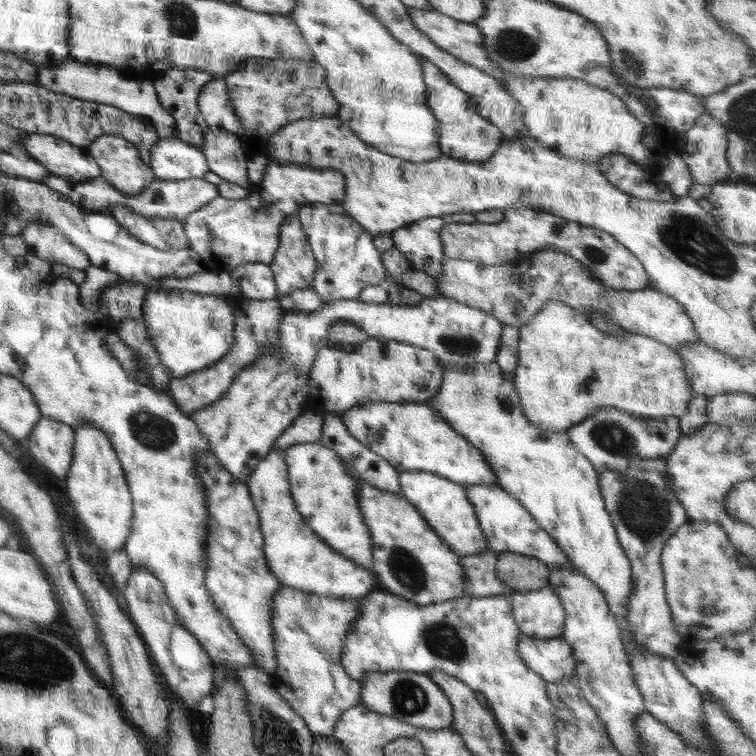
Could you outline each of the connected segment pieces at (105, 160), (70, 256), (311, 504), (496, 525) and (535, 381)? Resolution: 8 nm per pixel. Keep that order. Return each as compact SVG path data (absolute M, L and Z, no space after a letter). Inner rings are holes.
M99 136L88 149L100 167L100 176L125 195L136 196L142 193L155 179L152 167L142 161L138 147L120 136Z
M32 222L20 232L30 254L42 260L52 262L60 261L77 269L85 269L91 265L88 256L74 244L68 242L62 232L48 224Z
M320 441L279 450L288 467L288 482L296 509L327 545L372 571L374 543L358 507L358 481L342 465L343 458Z
M464 484L466 495L474 505L480 529L486 535L486 548L496 555L510 551L521 555L531 556L545 562L549 568L574 567L568 555L555 543L555 540L532 517L530 511L524 508L520 501L497 485Z
M548 300L547 304L544 304L540 308L539 312L533 316L533 318L524 326L519 328L520 341L518 351L518 369L515 373L516 379L513 381L516 391L518 391L518 397L520 397L520 403L522 403L522 411L524 415L528 417L528 420L532 421L536 427L545 432L567 432L567 430L582 422L586 417L594 414L603 407L614 407L622 411L628 411L631 415L638 415L640 417L648 417L655 419L658 417L675 416L680 418L686 415L688 412L688 405L692 398L692 391L690 391L690 382L686 377L685 367L682 364L680 355L673 349L670 349L666 344L657 342L656 340L646 337L642 334L626 334L622 337L617 335L606 335L599 332L588 320L581 316L576 309L571 308L565 302L560 300Z

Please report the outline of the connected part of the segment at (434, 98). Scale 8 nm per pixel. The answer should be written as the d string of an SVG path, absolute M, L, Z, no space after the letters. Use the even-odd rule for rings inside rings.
M428 59L422 61L423 79L427 88L427 103L440 124L438 144L441 153L461 161L486 161L492 157L504 136L488 119L476 113L475 101L468 93L452 84L449 78Z

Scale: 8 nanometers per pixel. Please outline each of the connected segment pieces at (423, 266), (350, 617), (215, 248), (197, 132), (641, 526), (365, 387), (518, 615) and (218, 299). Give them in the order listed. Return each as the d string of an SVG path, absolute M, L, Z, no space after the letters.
M456 212L445 216L432 216L390 232L393 246L410 262L410 268L424 271L434 278L442 276L445 257L440 231L445 224L472 224L478 222L474 213Z
M286 586L278 589L272 597L274 597L272 600L272 633L274 633L274 649L276 649L276 661L278 661L278 666L273 673L273 680L276 680L276 691L288 701L288 706L304 719L305 724L314 735L333 734L334 725L342 713L361 704L361 681L348 676L340 660L340 654L344 650L344 640L348 638L352 624L360 616L360 597L344 599L335 596L320 596L296 587Z
M269 159L266 165L264 176L257 188L254 188L250 195L244 199L232 200L218 195L201 209L190 213L183 223L185 235L188 238L188 248L201 256L205 270L219 273L220 271L230 272L233 268L246 263L271 264L276 258L278 250L278 234L284 220L290 216L296 218L300 208L304 204L318 202L328 205L342 205L345 200L344 176L332 169L313 169L302 164L282 164L276 160Z
M168 69L161 74L152 76L154 88L159 95L160 104L171 113L172 117L176 119L176 131L178 131L178 138L186 143L202 147L204 142L204 134L207 129L206 121L199 112L197 98L200 96L204 84L208 84L210 80L214 80L216 76L208 71L200 69Z
M632 457L626 471L604 469L598 474L598 485L610 515L619 543L630 561L633 590L628 600L626 627L632 629L632 641L646 647L648 651L674 657L678 654L683 640L676 625L672 623L672 611L665 597L665 580L660 562L666 540L690 521L686 509L678 501L670 487L670 473L666 471L666 457Z
M369 337L354 352L323 347L311 369L310 401L326 411L346 412L370 402L424 403L440 390L444 368L434 352L391 339Z
M545 587L508 596L520 633L536 639L561 637L566 620L564 605L556 591Z
M178 289L146 292L143 318L160 361L176 379L216 364L228 354L235 342L234 310L223 296Z

